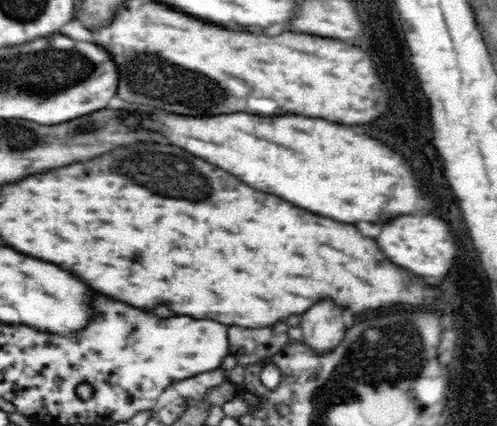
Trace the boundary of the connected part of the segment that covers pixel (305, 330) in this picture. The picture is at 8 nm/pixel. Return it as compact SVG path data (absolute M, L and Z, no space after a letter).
M330 298L320 300L320 304L312 306L302 314L302 339L312 346L316 353L331 351L330 346L340 342L340 334L344 334L344 322L354 318L348 308L336 306Z

